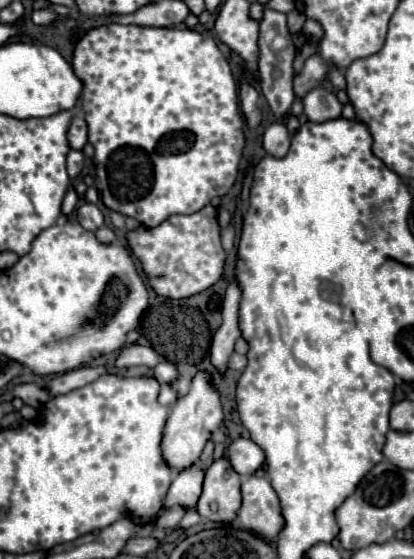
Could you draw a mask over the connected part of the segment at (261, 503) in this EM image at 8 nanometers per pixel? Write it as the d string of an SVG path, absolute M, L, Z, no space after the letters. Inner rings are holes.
M247 478L241 484L243 504L231 526L255 532L267 540L275 540L279 528L283 528L283 516L279 498L265 478Z

